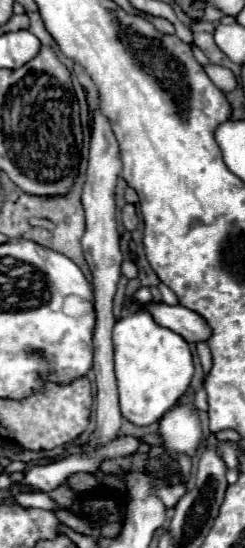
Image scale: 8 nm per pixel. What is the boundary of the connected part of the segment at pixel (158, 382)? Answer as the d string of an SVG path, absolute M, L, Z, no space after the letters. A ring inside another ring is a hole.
M146 308L120 318L114 326L112 338L120 412L136 426L150 426L152 422L158 422L190 386L194 366L188 342L176 332L158 326Z

